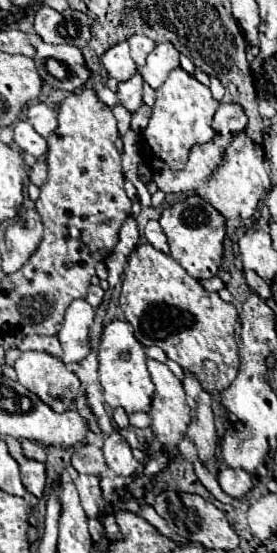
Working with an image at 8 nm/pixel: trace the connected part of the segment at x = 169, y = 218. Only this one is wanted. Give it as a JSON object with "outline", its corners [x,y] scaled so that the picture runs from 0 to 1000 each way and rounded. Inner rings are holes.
{"outline":[[[693,353],[650,367],[614,371],[570,396],[578,410],[606,429],[621,468],[643,472],[700,505],[758,505],[787,494],[809,458],[816,396],[729,356]]]}

